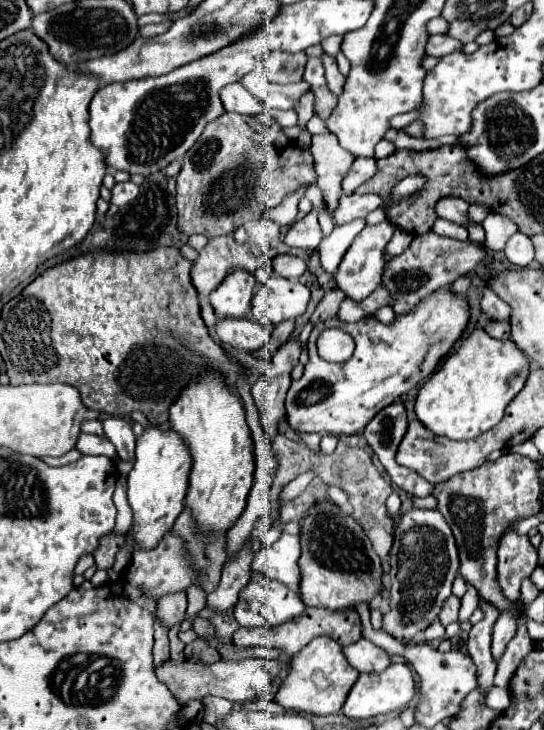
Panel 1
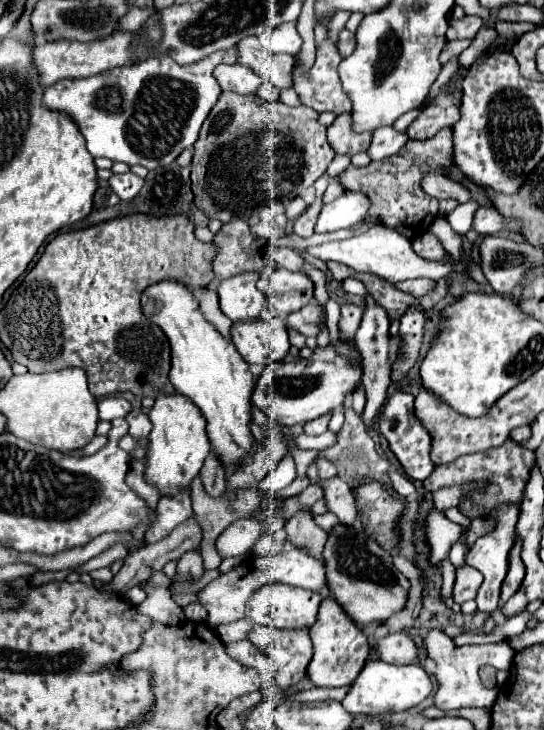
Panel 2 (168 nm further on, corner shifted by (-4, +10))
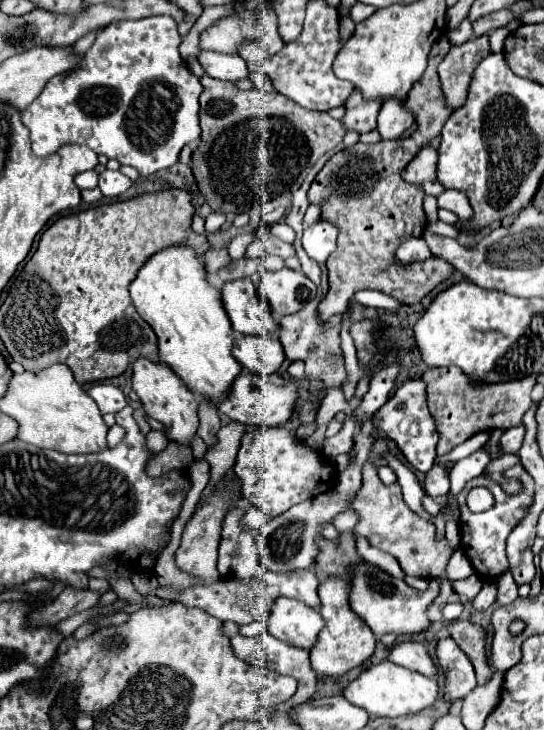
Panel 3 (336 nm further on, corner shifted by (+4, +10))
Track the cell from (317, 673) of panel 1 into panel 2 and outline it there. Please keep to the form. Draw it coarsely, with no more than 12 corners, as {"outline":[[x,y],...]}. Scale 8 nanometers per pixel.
{"outline":[[330,596],[310,628],[308,680],[350,686],[370,654],[366,634]]}

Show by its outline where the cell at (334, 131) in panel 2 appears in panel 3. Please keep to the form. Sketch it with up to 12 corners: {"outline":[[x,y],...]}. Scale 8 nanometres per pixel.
{"outline":[[354,90],[344,106],[346,130],[376,128],[382,100],[362,100]]}

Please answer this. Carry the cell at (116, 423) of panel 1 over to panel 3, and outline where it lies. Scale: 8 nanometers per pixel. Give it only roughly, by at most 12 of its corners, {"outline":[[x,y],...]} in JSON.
{"outline":[[94,384],[88,396],[102,414],[120,412],[128,404],[112,384]]}

